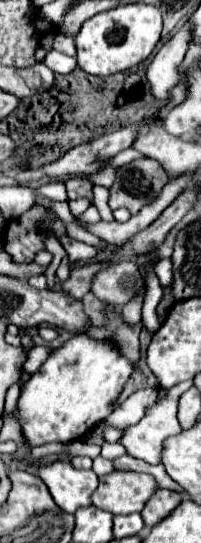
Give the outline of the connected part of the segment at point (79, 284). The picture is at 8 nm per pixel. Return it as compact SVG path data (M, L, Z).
M85 265L79 269L71 269L71 275L67 281L61 283L61 291L69 293L69 297L81 299L89 287L91 287L91 277L101 269L103 265Z

